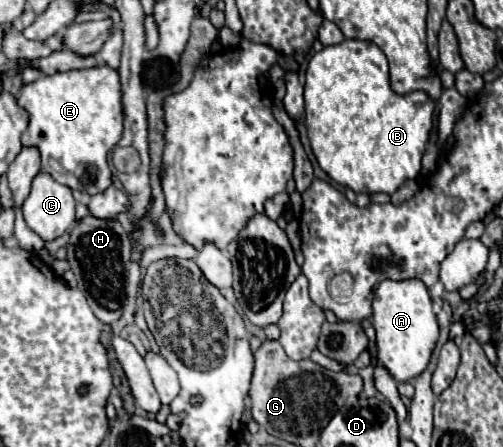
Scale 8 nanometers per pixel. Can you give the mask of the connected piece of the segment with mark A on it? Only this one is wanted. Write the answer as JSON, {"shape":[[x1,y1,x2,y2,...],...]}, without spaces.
{"shape":[[385,279,373,297,373,327,377,331,379,363,383,363,395,381,409,381,417,377,429,363,431,351,439,337,435,313,427,285,421,279]]}

